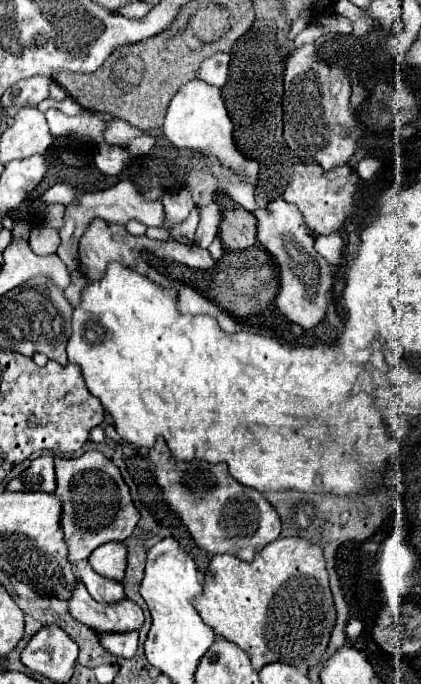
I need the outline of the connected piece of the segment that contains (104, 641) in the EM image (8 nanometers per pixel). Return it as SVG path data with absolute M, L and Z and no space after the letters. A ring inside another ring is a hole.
M138 631L128 633L100 633L100 645L116 657L134 657L138 647Z

